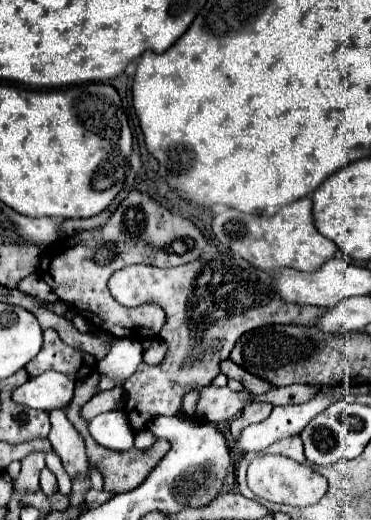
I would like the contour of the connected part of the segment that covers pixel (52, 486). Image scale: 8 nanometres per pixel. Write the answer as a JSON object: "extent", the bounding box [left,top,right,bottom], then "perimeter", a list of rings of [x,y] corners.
{"extent":[40,467,58,495],"perimeter":[[[47,467],[42,469],[41,471],[40,488],[47,495],[51,495],[52,493],[58,491],[58,483],[57,483],[56,476]]]}

